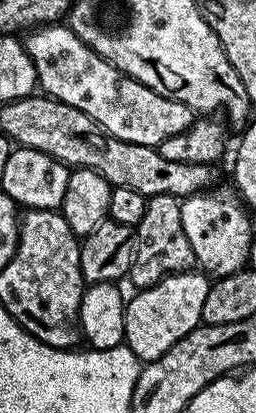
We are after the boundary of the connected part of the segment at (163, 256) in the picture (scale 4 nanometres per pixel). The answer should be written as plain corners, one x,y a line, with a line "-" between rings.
160,194
147,199
144,218
136,225
136,243
134,246
134,261
130,267
128,277
129,283
134,283
135,289
147,288
163,278
170,275
171,272
188,272
195,267
196,261
192,254
192,245
188,242
188,237
184,235
184,225
180,218
180,206
182,200
176,196

